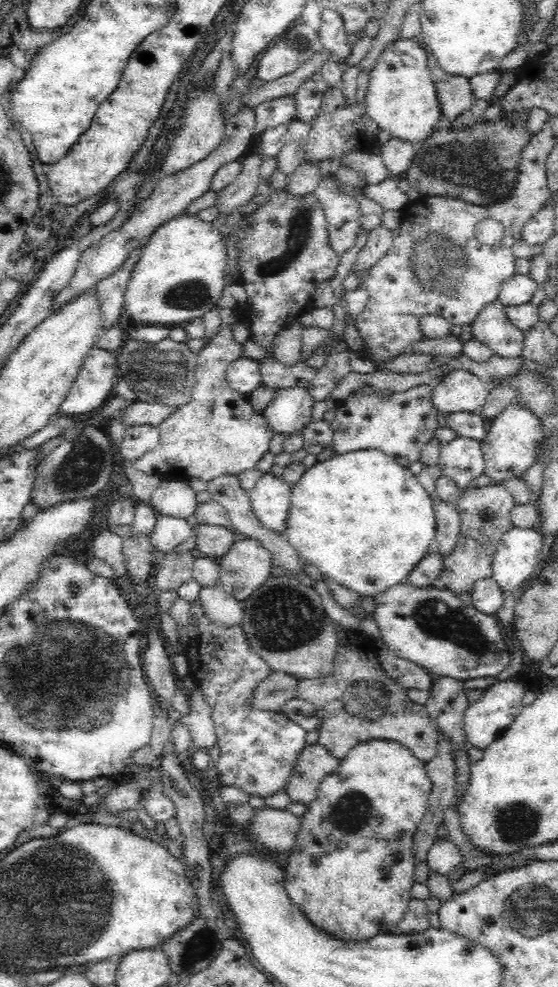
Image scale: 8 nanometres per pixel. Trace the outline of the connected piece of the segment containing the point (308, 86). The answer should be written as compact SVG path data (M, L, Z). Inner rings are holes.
M308 81L295 92L297 101L297 120L311 123L322 111L325 102L325 85L318 81Z

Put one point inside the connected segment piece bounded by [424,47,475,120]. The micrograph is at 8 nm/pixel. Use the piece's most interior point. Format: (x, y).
(454, 91)

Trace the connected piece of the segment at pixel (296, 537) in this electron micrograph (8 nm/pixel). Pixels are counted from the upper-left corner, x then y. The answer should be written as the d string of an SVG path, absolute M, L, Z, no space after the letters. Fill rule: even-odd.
M371 448L368 450L357 450L343 455L333 455L324 461L317 462L314 466L306 469L300 480L291 488L291 506L286 520L285 539L294 548L303 563L314 564L319 568L323 576L334 580L340 587L356 593L360 598L378 597L390 591L390 588L398 587L405 583L412 570L418 566L421 560L434 547L437 524L434 512L434 495L429 495L416 479L416 475L404 465L398 464L393 458L386 456L380 450Z

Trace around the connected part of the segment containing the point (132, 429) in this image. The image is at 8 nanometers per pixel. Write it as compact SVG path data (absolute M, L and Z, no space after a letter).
M154 425L126 426L119 447L123 460L129 463L140 458L159 443L160 437L159 427Z

